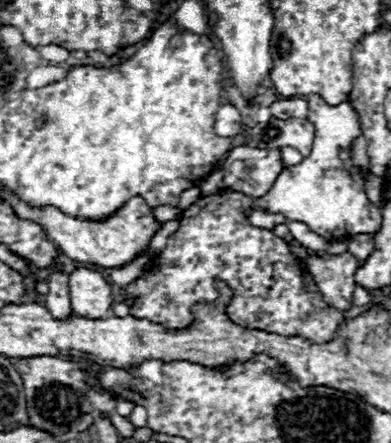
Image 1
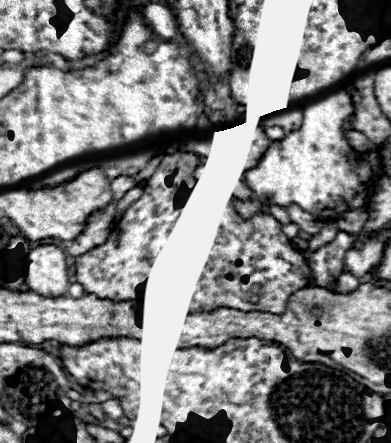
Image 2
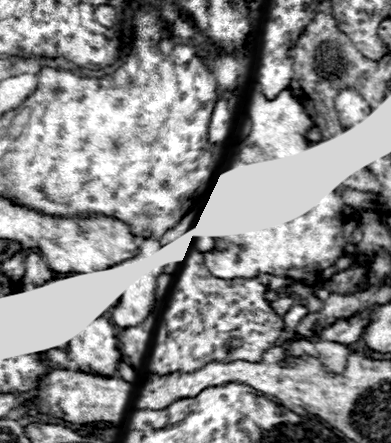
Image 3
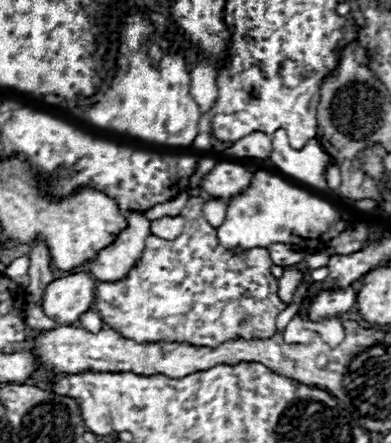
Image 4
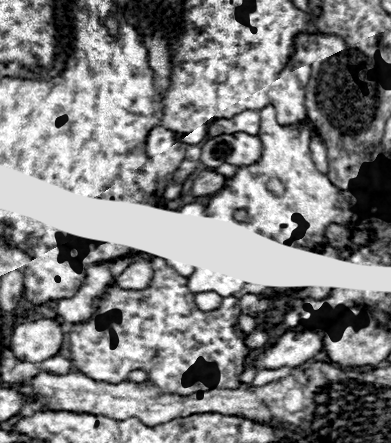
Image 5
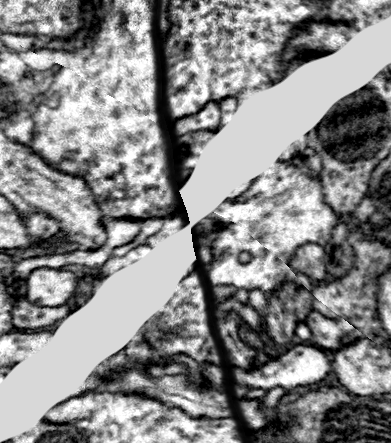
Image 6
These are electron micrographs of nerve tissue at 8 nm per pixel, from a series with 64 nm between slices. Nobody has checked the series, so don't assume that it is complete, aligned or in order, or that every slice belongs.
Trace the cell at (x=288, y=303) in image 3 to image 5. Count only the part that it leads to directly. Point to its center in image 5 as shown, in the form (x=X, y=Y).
(x=258, y=340)

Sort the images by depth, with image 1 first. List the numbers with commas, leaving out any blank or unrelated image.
1, 2, 3, 4, 5, 6

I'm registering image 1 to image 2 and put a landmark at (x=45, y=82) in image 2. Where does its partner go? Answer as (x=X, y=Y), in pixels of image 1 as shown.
(x=83, y=76)

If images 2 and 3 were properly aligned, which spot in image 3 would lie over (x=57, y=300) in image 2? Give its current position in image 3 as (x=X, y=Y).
(x=116, y=386)

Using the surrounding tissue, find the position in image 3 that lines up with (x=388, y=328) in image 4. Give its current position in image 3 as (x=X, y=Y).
(x=389, y=362)

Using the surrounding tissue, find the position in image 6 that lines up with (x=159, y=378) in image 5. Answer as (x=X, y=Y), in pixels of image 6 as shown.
(x=209, y=371)

